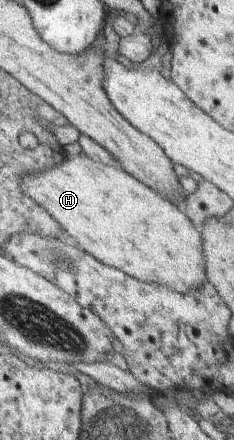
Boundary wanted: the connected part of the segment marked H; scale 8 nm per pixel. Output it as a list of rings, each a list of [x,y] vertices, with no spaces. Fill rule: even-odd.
[[[81,152],[73,157],[67,156],[55,168],[25,175],[20,181],[20,187],[24,195],[33,199],[58,222],[67,237],[83,249],[87,256],[123,271],[131,278],[160,284],[181,294],[195,292],[207,281],[200,229],[194,226],[185,210],[152,191],[123,169],[88,159]]]

